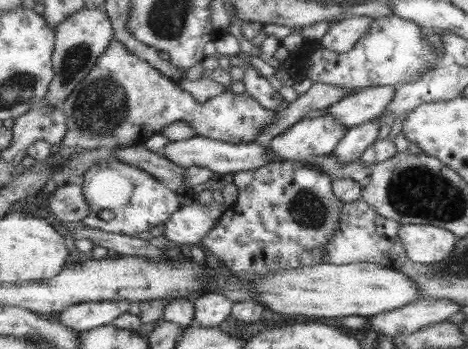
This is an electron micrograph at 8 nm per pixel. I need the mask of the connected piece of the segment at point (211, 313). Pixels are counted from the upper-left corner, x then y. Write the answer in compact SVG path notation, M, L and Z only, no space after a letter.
M204 292L195 300L196 316L198 326L218 327L224 320L228 320L233 311L234 302L220 293Z

